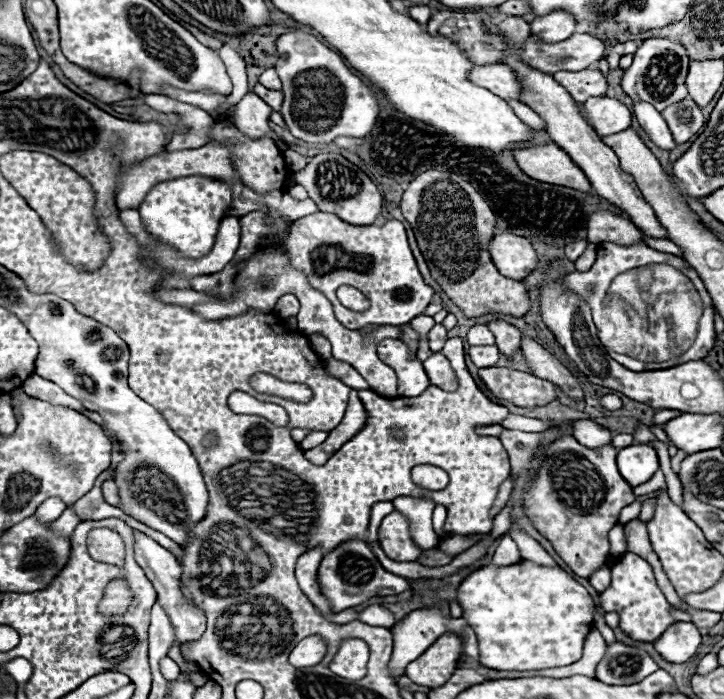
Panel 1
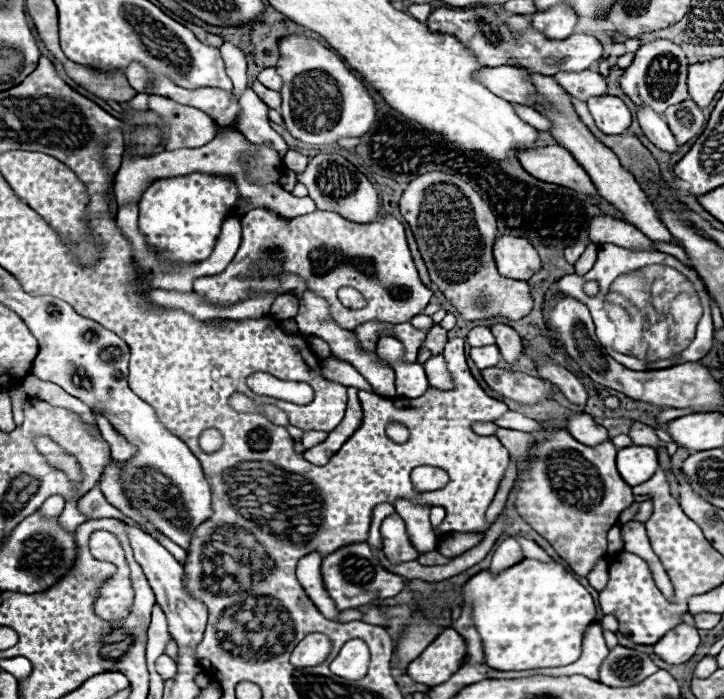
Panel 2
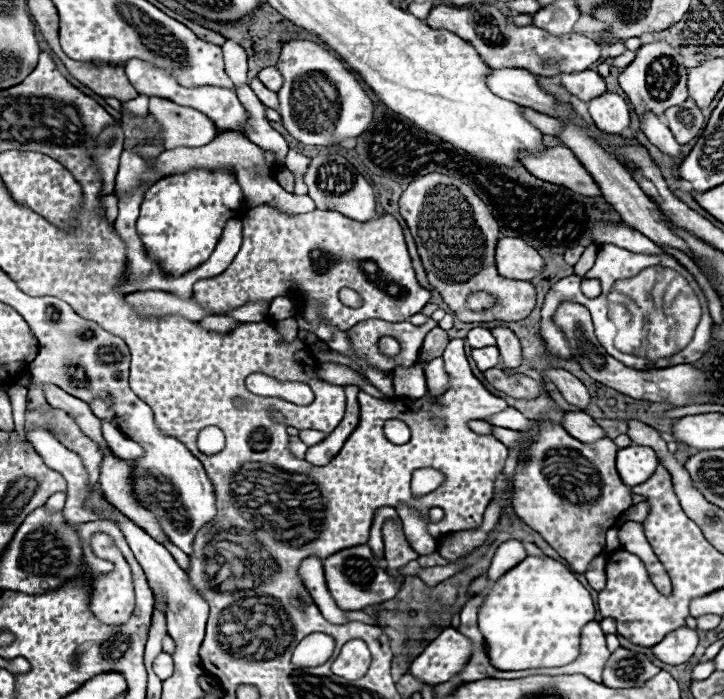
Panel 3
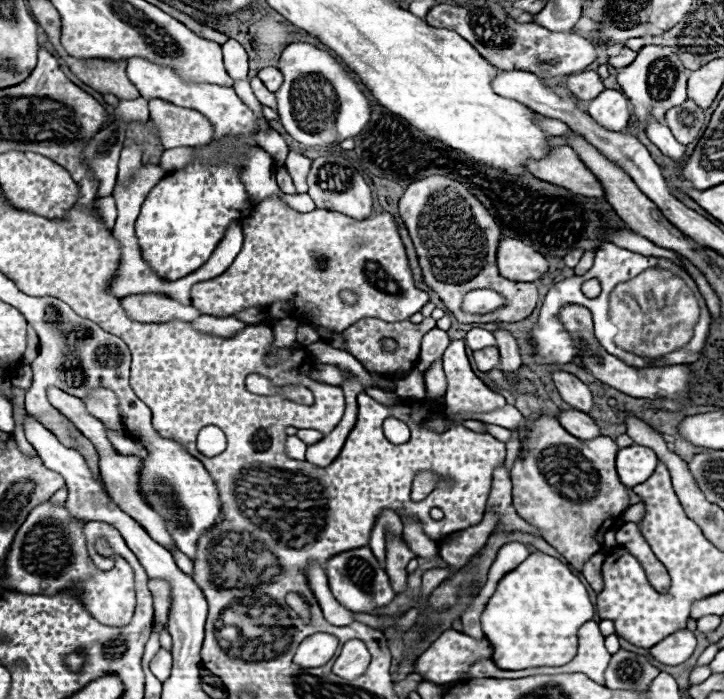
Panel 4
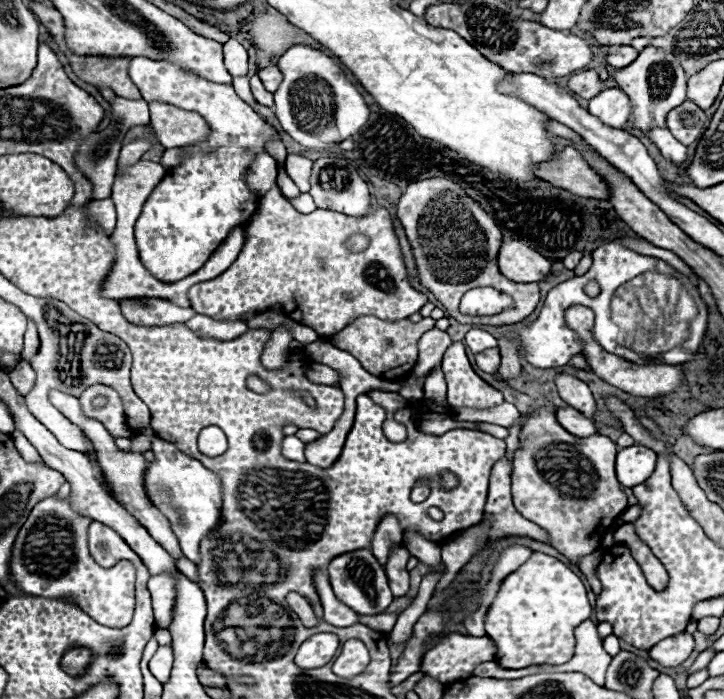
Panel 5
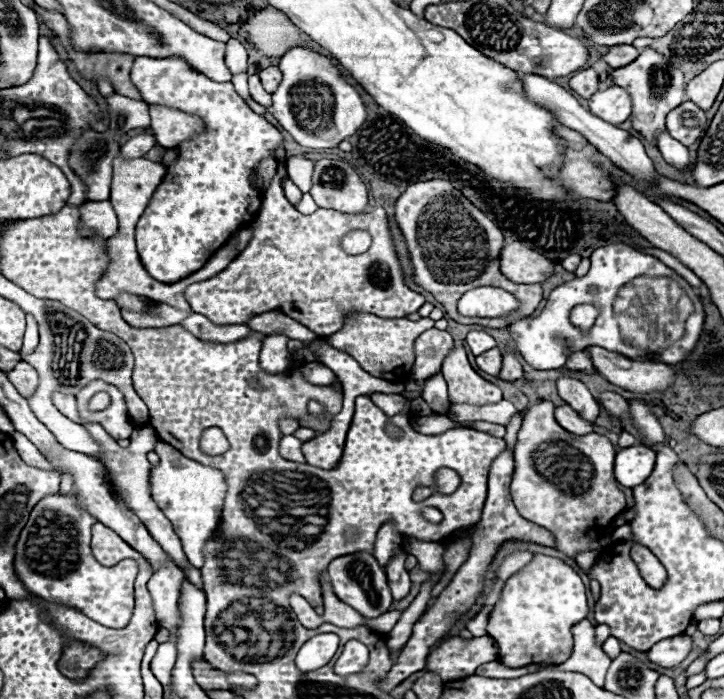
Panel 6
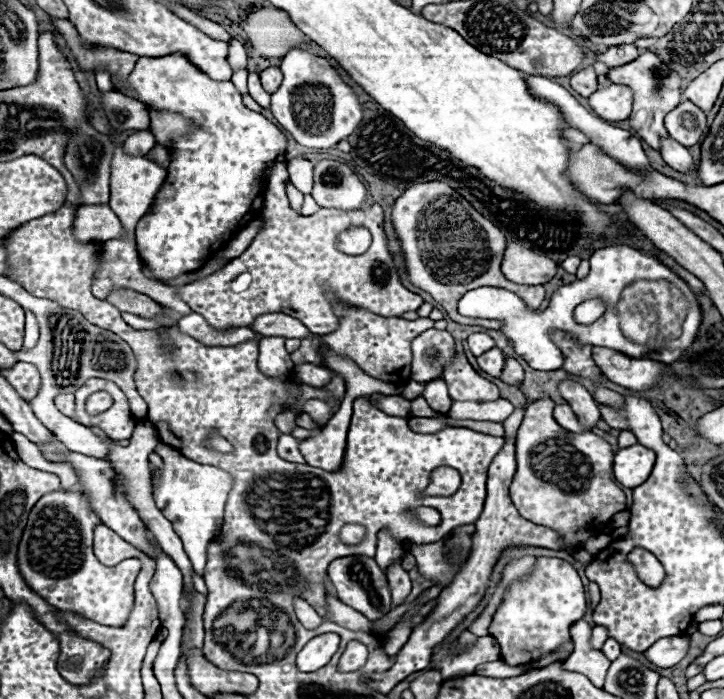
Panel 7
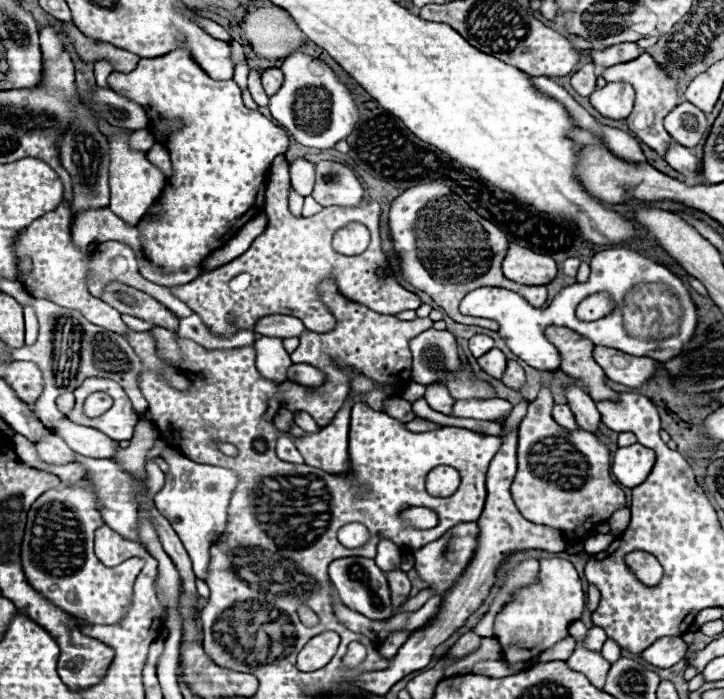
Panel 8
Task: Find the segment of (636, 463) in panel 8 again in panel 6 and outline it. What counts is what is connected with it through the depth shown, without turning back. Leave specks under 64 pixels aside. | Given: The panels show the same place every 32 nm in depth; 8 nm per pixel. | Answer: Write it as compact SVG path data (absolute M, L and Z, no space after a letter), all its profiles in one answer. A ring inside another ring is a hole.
M642 444L622 448L618 450L614 464L616 480L626 488L634 488L652 474L654 462L656 462L656 452Z

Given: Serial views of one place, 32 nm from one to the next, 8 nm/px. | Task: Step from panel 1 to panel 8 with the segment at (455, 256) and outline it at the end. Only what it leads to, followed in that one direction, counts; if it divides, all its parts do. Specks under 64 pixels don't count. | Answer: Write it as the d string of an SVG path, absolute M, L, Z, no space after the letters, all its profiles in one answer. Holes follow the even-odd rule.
M436 182L436 184L418 184L408 188L406 192L402 192L390 206L390 232L392 232L392 240L394 240L394 248L400 256L400 266L404 272L404 278L418 290L424 290L438 306L442 306L446 310L446 314L460 322L460 324L474 324L474 326L482 326L488 330L498 330L498 322L494 320L486 320L486 318L474 318L474 316L462 316L458 312L460 300L472 292L474 288L480 286L498 286L498 288L508 288L520 296L524 296L524 300L528 300L530 306L540 308L546 302L546 286L524 286L524 284L516 284L508 278L502 276L502 260L506 256L508 250L508 240L506 234L494 226L490 220L482 218L480 214L476 214L458 194L454 194L448 186Z

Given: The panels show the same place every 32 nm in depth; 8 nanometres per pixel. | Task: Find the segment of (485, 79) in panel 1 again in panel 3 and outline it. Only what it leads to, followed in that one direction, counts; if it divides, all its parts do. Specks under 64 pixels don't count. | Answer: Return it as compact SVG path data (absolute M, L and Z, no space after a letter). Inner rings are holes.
M496 68L486 76L486 84L496 96L512 100L520 106L534 108L548 116L566 116L568 110L546 94L528 70L522 68Z

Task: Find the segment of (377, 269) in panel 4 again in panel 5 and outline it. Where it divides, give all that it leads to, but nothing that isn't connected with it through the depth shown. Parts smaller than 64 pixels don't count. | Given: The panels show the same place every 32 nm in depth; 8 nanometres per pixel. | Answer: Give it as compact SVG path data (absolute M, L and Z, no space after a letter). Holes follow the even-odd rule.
M277 183L260 202L252 220L244 226L246 242L234 264L220 276L200 282L189 289L190 306L198 314L206 314L214 320L242 320L240 316L250 310L270 310L276 304L284 306L289 318L314 328L318 334L334 334L346 328L352 320L360 316L378 316L382 320L404 320L418 312L428 296L414 290L410 276L404 264L398 236L394 232L394 222L384 208L374 210L364 218L346 216L332 210L316 210L312 214L296 212L286 198L280 194ZM352 234L368 236L370 244L362 252L350 252L346 240ZM344 294L350 294L352 300L346 300Z

